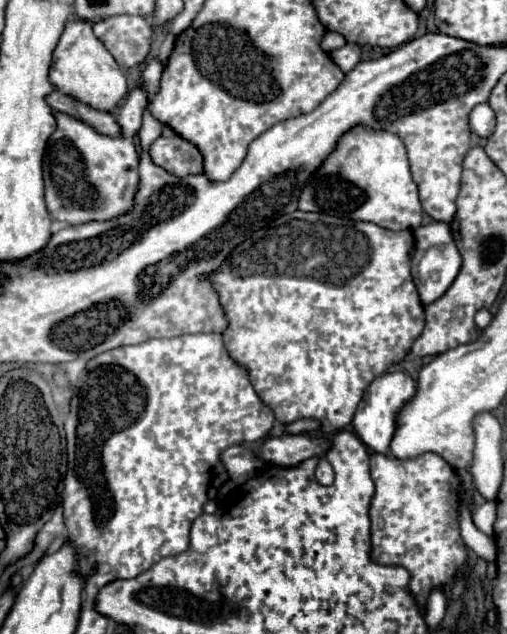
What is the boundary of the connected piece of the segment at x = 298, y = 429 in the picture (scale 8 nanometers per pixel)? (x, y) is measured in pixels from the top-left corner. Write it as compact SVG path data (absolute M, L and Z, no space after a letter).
M300 419L286 425L286 430L291 434L300 434L306 431L317 431L319 428L317 419Z

